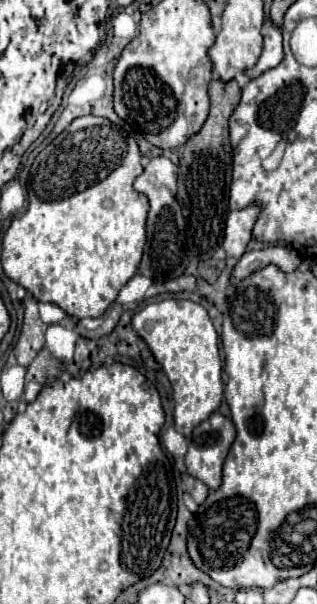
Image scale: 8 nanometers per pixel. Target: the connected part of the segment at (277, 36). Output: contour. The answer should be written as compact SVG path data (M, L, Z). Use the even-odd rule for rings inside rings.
M274 23L266 25L264 27L264 49L262 49L262 55L260 55L258 63L250 71L246 71L246 75L248 77L258 77L260 73L276 67L282 61L282 57L284 57L284 53L282 53L282 31Z

